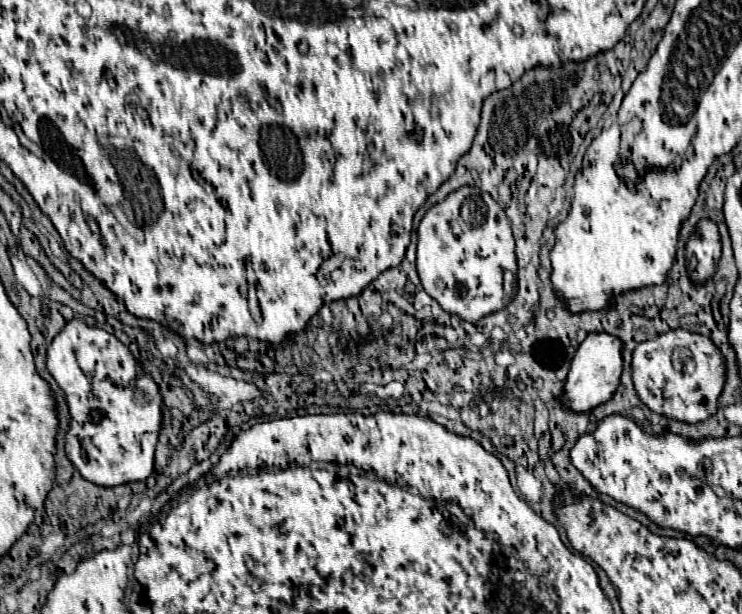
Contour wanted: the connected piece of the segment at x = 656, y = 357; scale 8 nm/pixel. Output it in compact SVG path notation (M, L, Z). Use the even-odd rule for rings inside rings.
M683 328L659 334L657 338L647 340L635 348L631 370L637 396L653 412L681 422L707 420L717 412L719 396L725 386L725 358L721 350L713 344L713 340L709 340L709 336L687 332ZM675 348L691 348L691 358L695 366L691 372L683 372L673 366L671 358Z

